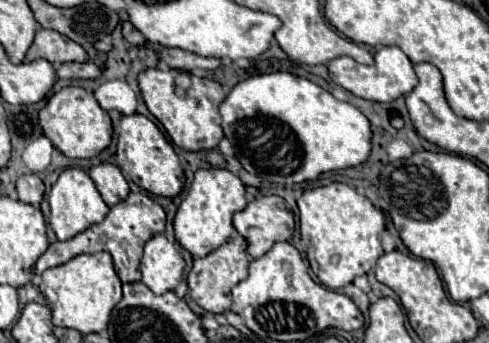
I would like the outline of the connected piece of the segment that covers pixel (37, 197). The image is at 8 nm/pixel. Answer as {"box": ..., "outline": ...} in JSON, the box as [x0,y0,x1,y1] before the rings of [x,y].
{"box":[16,174,44,204],"outline":[[[26,174],[20,176],[16,182],[16,190],[18,190],[18,200],[26,202],[26,204],[40,204],[44,200],[44,182],[40,180],[38,174]]]}

